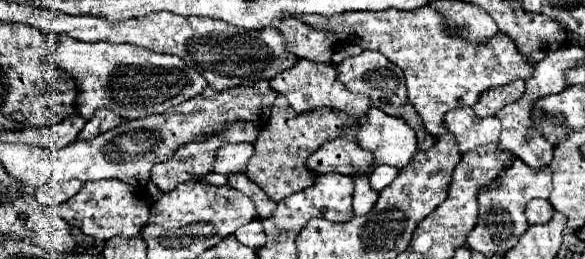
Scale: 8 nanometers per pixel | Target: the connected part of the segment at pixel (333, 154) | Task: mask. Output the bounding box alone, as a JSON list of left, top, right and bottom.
[308,137,372,175]

